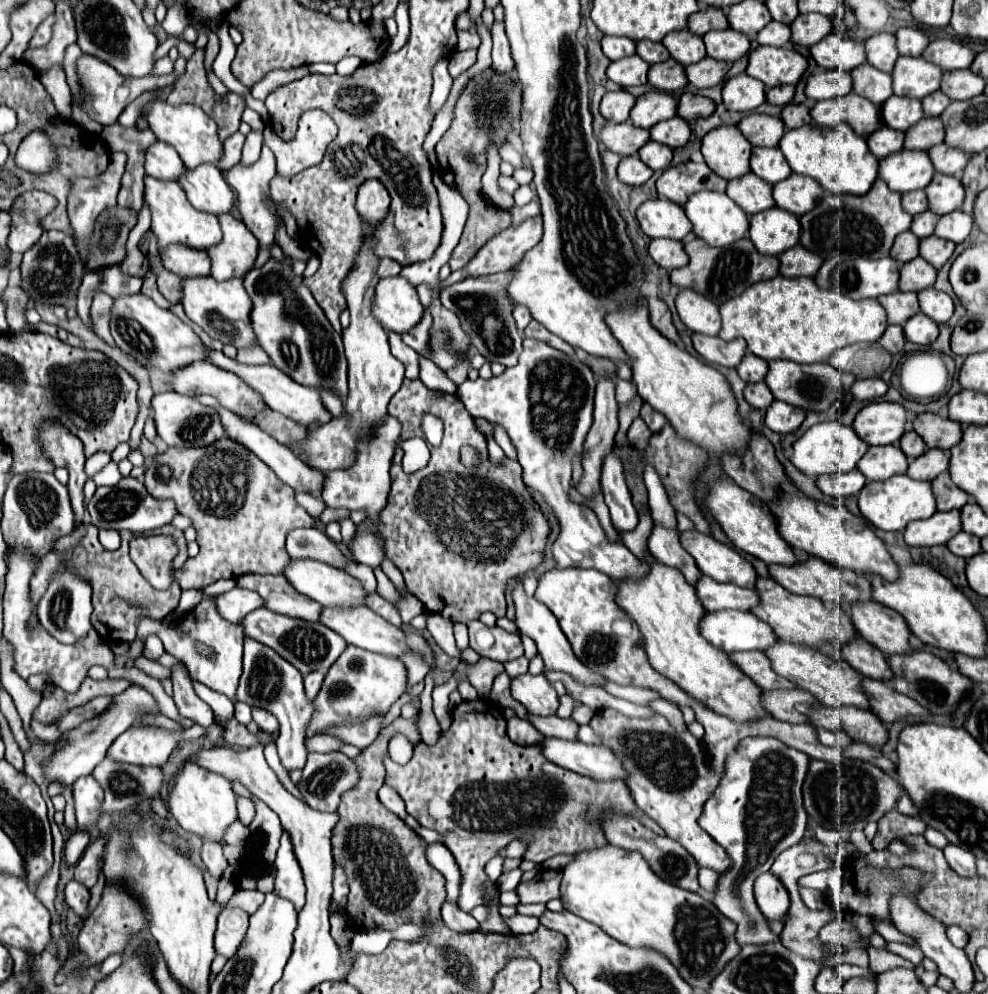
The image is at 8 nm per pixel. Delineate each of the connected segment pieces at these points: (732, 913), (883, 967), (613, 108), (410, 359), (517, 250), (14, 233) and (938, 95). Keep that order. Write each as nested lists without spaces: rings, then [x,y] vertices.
[[[744,738],[736,750],[728,754],[724,776],[706,800],[698,820],[700,827],[726,850],[732,861],[732,867],[718,879],[712,904],[736,924],[736,942],[740,946],[778,942],[778,936],[770,930],[768,920],[756,906],[752,886],[786,848],[804,838],[808,814],[802,806],[800,788],[808,772],[808,762],[810,758],[804,752],[786,746],[778,738]]]
[[[868,948],[868,956],[870,956],[870,970],[880,974],[880,972],[886,972],[886,970],[894,970],[894,968],[908,968],[908,970],[914,970],[914,964],[904,960],[902,956],[898,954],[892,954],[892,952],[886,952],[886,950],[876,950],[876,948]]]
[[[626,90],[606,92],[600,102],[600,114],[612,122],[626,122],[630,118],[630,110],[632,110],[634,102],[636,102],[636,98],[632,94],[628,94]]]
[[[390,332],[388,338],[390,338],[392,354],[406,366],[406,378],[410,378],[410,380],[418,378],[418,374],[420,374],[420,368],[418,368],[418,366],[420,366],[420,354],[414,352],[410,346],[406,346],[406,344],[402,342],[400,334]]]
[[[542,216],[528,218],[516,228],[508,226],[506,230],[498,232],[498,236],[494,234],[490,242],[486,242],[462,270],[452,272],[444,284],[450,286],[468,276],[475,278],[510,270],[510,266],[518,262],[518,258],[526,250],[534,248],[540,242],[540,234],[542,234]]]
[[[30,190],[16,198],[12,204],[10,216],[10,236],[8,236],[8,248],[12,254],[24,254],[42,234],[40,218],[46,216],[50,210],[54,210],[56,202],[46,192]]]
[[[938,90],[938,92],[930,94],[930,96],[926,96],[926,98],[922,100],[924,116],[940,116],[950,102],[952,102],[952,100],[950,100],[942,90]]]

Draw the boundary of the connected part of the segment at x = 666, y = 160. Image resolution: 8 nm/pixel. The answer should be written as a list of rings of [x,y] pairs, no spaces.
[[[648,142],[646,146],[642,146],[638,150],[642,162],[646,166],[650,166],[652,170],[664,170],[670,166],[672,162],[672,148],[666,146],[666,144],[658,144],[658,142]]]

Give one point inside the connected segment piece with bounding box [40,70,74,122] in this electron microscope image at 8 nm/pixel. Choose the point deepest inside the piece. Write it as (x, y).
(54, 80)

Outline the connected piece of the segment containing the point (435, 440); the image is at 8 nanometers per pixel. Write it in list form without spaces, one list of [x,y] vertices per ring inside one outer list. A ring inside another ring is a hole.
[[[426,414],[422,418],[422,432],[424,432],[426,442],[430,442],[432,446],[440,446],[440,440],[442,440],[442,422],[436,416]]]

